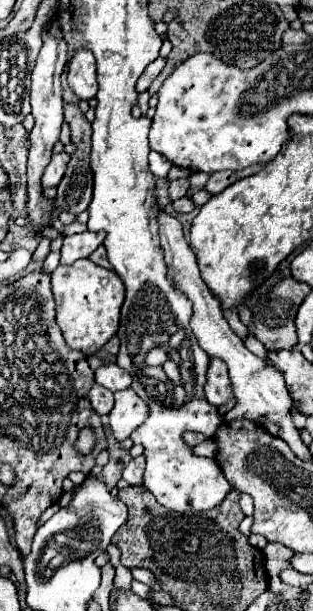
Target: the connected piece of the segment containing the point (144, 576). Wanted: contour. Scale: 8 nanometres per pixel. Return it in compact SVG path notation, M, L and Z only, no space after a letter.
M137 567L131 568L130 570L133 579L148 585L153 591L161 591L161 584L159 581L157 581L156 577L153 575L153 573L151 573L151 571Z

